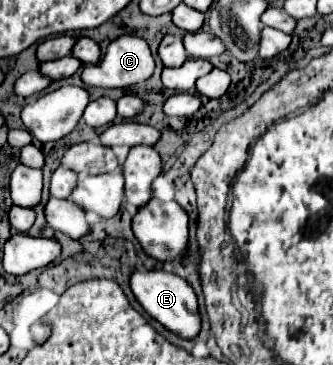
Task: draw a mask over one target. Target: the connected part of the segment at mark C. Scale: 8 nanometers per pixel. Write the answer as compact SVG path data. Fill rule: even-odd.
M121 36L113 40L105 52L105 56L97 64L85 64L83 66L83 82L87 86L99 86L99 88L129 88L133 84L139 84L147 80L155 70L155 60L149 50L149 44L139 36Z

